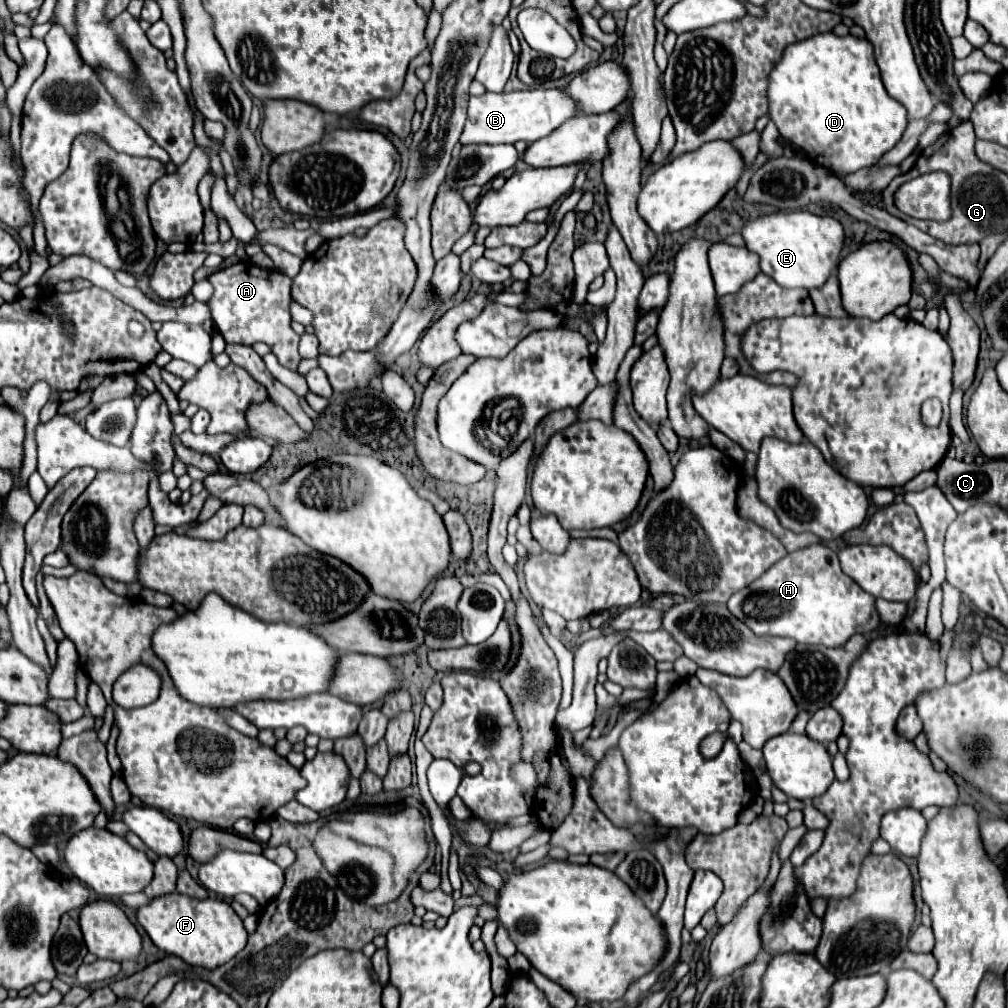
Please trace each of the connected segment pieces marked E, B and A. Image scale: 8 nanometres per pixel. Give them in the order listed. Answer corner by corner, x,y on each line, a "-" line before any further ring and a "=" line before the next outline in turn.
779,211
747,221
741,229
745,247
759,255
759,267
781,287
813,289
827,281
839,263
843,249
843,227
833,217
813,215
809,211
=
525,89
525,91
513,91
513,93
489,93
487,91
480,97
470,96
467,113
467,121
459,139
461,145
482,143
493,145
493,143
517,143
517,141
533,143
541,137
551,135
565,121
577,117
579,111
577,111
577,103
563,89
=
235,263
227,269
209,275
213,285
213,295
209,299
209,309
217,331
227,343
253,345
257,341
267,343
279,363
287,369
297,369
301,357
297,353
299,335
291,329
289,301
291,301
291,279
281,271
271,271
271,275
253,263

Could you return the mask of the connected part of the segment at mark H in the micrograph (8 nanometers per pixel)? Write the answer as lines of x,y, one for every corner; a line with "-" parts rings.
809,545
789,553
787,557
777,561
763,577
759,577
745,589
733,593
727,607
755,635
779,635
805,645
837,647
843,645
855,633
867,635
879,627
879,617
873,609
873,603
875,599
869,597
869,593
861,593
861,587
841,571
837,553
833,549
825,545

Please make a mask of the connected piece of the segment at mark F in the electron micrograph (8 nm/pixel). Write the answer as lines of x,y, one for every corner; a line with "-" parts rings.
169,893
149,899
149,903
137,907
135,913
141,927
161,951
177,955
191,965
201,965
209,969
215,969
217,965
233,959
245,947
249,935
231,905
217,897
193,899
181,893

